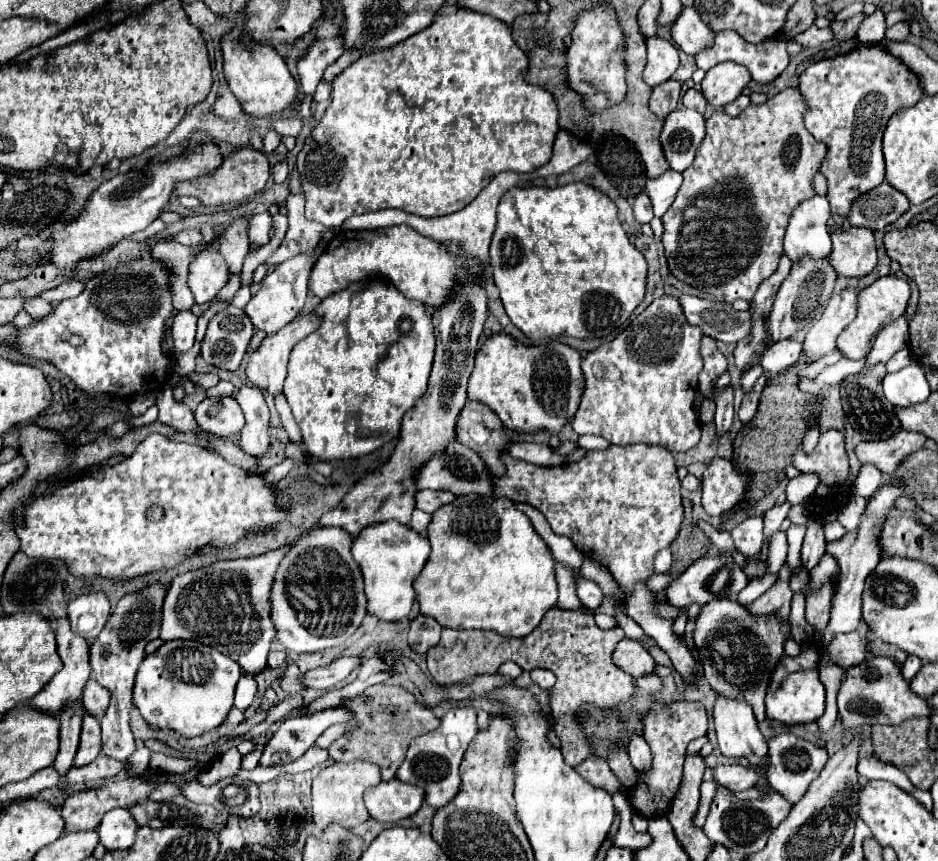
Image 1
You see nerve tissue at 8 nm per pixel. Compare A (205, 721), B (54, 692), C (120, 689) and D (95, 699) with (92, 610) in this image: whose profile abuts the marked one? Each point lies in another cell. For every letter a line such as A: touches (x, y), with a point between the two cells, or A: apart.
A: apart
B: touches (76, 632)
C: touches (103, 626)
D: apart

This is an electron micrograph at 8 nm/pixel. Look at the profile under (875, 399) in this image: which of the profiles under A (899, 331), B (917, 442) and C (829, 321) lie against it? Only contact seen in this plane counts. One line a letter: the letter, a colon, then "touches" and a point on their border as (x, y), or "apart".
A: touches (871, 367)
B: touches (882, 440)
C: apart

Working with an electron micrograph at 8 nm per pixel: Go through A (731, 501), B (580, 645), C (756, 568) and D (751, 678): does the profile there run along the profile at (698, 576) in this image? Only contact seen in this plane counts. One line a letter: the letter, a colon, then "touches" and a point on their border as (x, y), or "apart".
A: apart
B: apart
C: touches (745, 574)
D: touches (718, 598)

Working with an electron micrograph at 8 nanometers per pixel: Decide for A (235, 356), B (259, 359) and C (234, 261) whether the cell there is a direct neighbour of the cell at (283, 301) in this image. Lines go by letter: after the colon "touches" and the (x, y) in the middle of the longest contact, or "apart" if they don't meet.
A: touches (249, 319)
B: touches (283, 326)
C: apart

